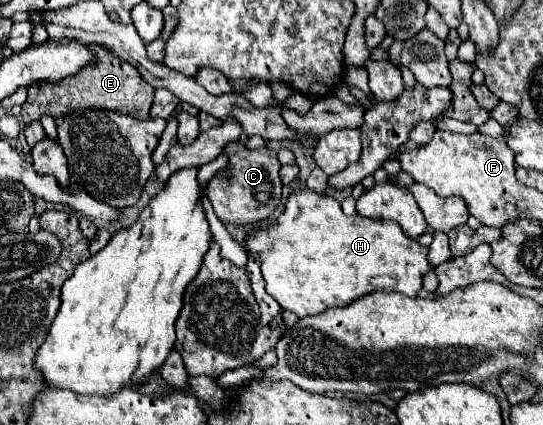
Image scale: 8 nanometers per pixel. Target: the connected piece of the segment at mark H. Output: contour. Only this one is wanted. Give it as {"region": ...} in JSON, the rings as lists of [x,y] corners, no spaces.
{"region":[[[297,188],[291,192],[279,220],[265,228],[249,230],[245,236],[245,250],[249,256],[261,258],[265,290],[279,302],[283,310],[291,310],[299,318],[321,314],[327,308],[349,306],[353,300],[373,290],[395,290],[405,296],[417,296],[423,274],[431,270],[427,262],[429,248],[421,246],[415,238],[409,238],[399,224],[375,222],[361,218],[359,214],[345,216],[341,204],[335,198],[317,194],[309,188]]]}

